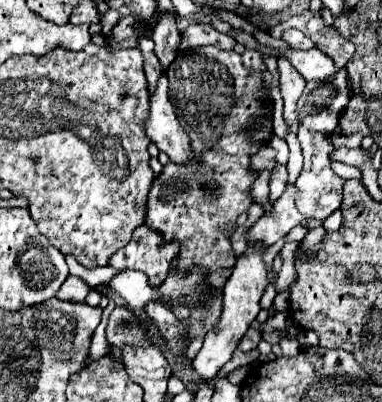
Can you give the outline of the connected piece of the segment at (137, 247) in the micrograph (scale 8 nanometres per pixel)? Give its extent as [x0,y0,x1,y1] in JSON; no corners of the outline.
[109,225,179,286]

